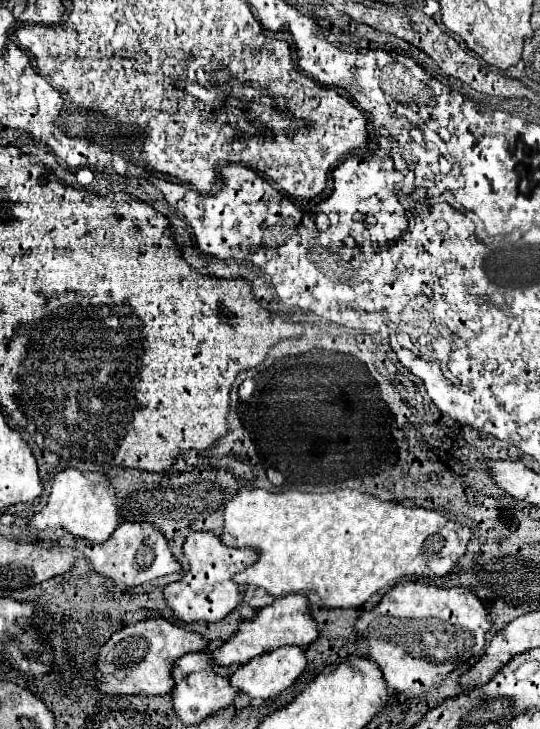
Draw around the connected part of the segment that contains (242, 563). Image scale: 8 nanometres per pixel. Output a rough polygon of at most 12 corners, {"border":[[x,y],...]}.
{"border":[[189,534],[189,572],[165,588],[183,622],[217,622],[243,600],[251,548]]}

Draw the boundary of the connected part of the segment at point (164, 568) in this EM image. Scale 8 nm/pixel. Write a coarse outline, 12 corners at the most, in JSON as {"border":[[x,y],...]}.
{"border":[[125,522],[103,544],[75,540],[101,576],[127,586],[181,570],[165,534]]}

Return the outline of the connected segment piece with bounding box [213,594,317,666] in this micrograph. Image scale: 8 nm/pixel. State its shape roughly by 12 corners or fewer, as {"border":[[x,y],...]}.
{"border":[[277,598],[243,620],[213,660],[245,664],[317,638],[309,600]]}

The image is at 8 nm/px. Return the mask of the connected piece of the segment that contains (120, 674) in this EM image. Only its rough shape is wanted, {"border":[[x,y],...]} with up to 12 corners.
{"border":[[165,618],[115,632],[97,658],[103,694],[163,696],[173,664],[207,640]]}

